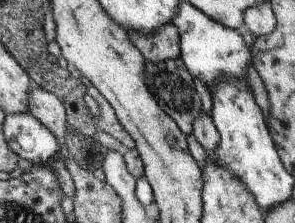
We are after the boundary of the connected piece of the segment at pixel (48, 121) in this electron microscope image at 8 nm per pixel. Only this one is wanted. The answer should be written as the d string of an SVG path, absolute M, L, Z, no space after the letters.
M31 86L27 98L27 110L33 114L51 134L57 138L60 144L67 131L67 123L64 119L64 106L62 102L52 94L38 86Z

